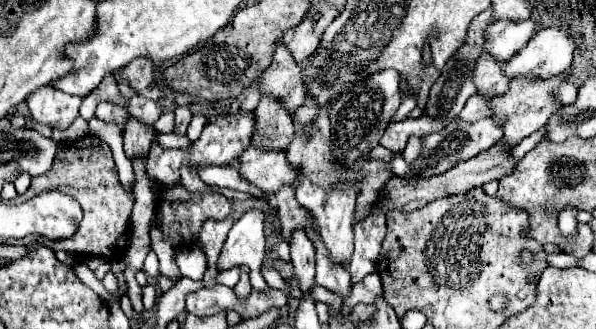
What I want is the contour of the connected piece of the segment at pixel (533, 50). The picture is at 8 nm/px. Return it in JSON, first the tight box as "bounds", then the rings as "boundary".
{"bounds":[506,27,576,79],"boundary":[[[566,27],[540,29],[526,47],[506,63],[506,75],[510,79],[520,75],[548,79],[572,65],[574,49],[576,41]]]}

